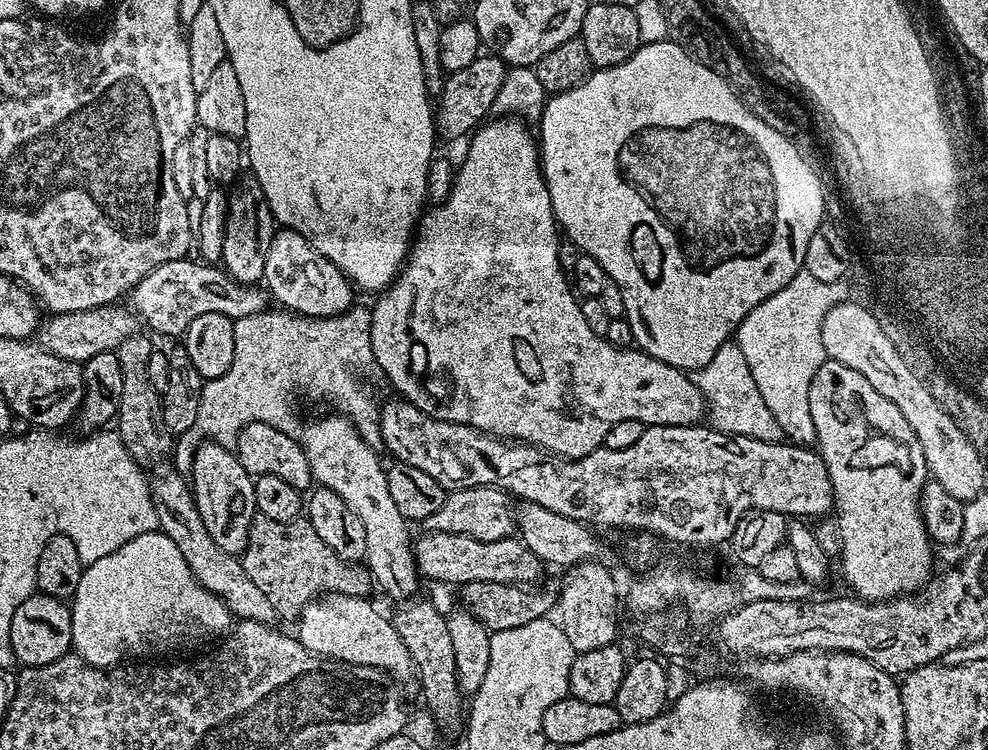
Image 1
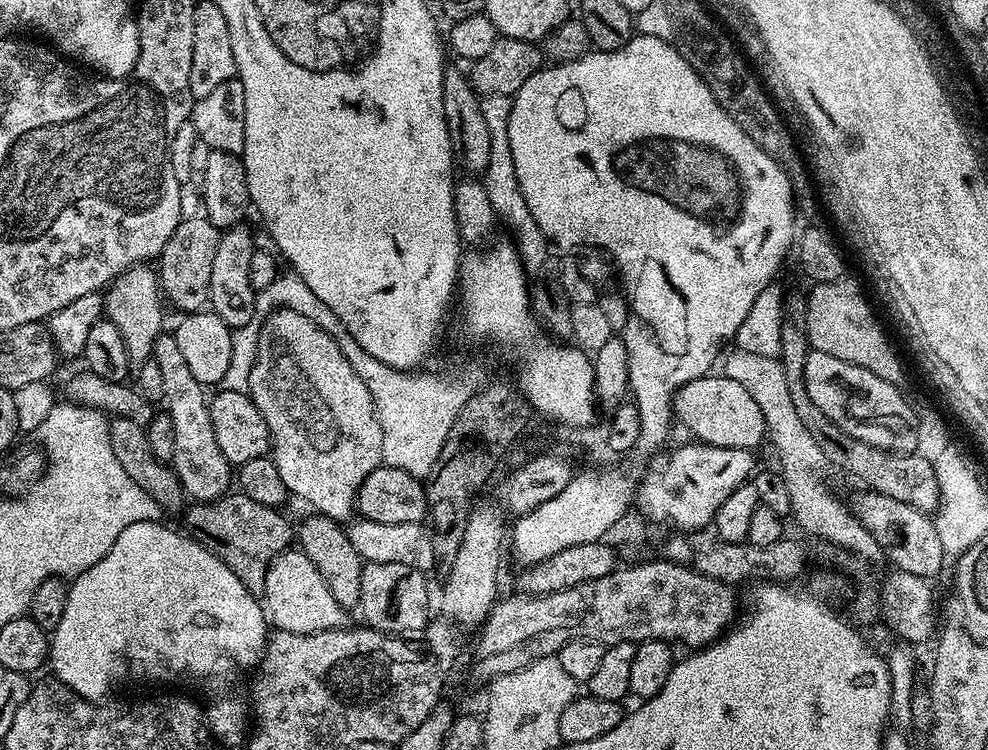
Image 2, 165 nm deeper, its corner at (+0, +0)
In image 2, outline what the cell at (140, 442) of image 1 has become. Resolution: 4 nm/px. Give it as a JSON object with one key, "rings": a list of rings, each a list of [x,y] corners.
{"rings":[[[148,264],[128,268],[108,285],[103,297],[106,319],[118,326],[118,334],[122,334],[122,342],[126,342],[129,365],[139,366],[151,360],[156,339],[165,331],[165,305],[162,303],[157,269]]]}

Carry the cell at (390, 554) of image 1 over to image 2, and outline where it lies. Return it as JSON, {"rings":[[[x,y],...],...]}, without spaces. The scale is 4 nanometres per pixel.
{"rings":[[[276,308],[269,312],[272,313],[265,318],[264,325],[261,323],[258,328],[258,347],[254,358],[254,366],[248,375],[246,391],[251,396],[254,406],[258,406],[262,418],[266,418],[266,426],[270,426],[270,438],[272,439],[271,458],[278,466],[278,474],[282,478],[282,482],[286,482],[289,493],[295,499],[297,496],[298,499],[305,500],[312,507],[309,509],[315,510],[321,516],[328,516],[331,520],[351,521],[357,511],[356,495],[362,486],[362,482],[382,464],[380,458],[382,454],[382,426],[376,417],[376,407],[370,398],[370,390],[366,390],[366,382],[362,382],[362,378],[358,378],[354,366],[350,366],[350,362],[345,358],[337,337],[330,335],[326,330],[322,330],[322,326],[310,322],[310,318],[302,318],[302,314],[292,310]]]}

